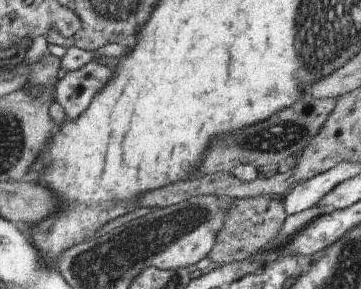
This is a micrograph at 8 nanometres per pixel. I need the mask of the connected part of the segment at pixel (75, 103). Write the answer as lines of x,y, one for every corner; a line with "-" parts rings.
91,59
74,71
67,71
54,84
54,100
61,105
66,119
75,119
91,97
108,81
112,70
103,61

